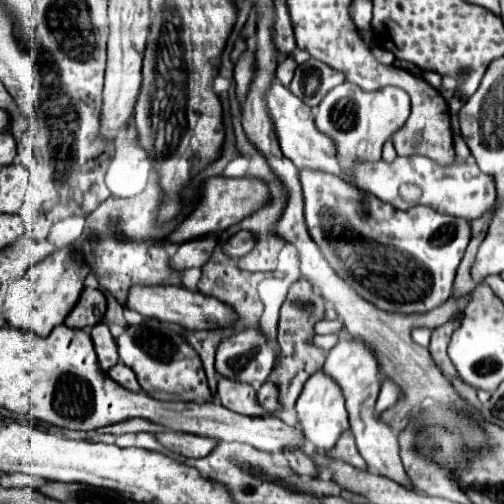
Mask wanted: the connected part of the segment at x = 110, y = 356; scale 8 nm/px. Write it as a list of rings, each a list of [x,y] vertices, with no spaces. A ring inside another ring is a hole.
[[[98,323],[98,325],[94,325],[94,329],[90,331],[90,337],[92,337],[94,349],[96,349],[100,367],[102,367],[104,371],[108,371],[112,365],[118,363],[118,353],[116,353],[116,343],[114,343],[112,333],[108,331],[108,327],[106,327],[104,323]]]

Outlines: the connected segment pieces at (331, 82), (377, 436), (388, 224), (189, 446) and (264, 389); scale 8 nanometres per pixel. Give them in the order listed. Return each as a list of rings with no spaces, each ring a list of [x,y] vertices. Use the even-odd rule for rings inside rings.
[[[310,59],[308,63],[296,67],[290,91],[306,105],[316,107],[322,101],[322,97],[340,83],[344,83],[342,73],[336,73],[334,69],[328,69],[328,65]]]
[[[356,341],[338,343],[336,347],[332,347],[328,351],[322,371],[340,385],[340,389],[346,397],[350,427],[356,437],[360,455],[364,457],[364,461],[368,465],[368,471],[384,475],[404,487],[410,487],[410,481],[402,469],[400,455],[398,455],[398,435],[394,431],[390,431],[384,423],[380,423],[374,415],[374,403],[376,403],[376,397],[380,391],[380,381],[378,381],[378,365],[376,365],[372,351],[364,349],[364,345],[356,345]]]
[[[302,169],[300,183],[308,233],[336,273],[366,301],[396,313],[424,313],[440,307],[452,295],[456,269],[472,237],[468,221],[424,205],[406,211],[394,209],[370,193],[348,187],[340,177],[326,171]],[[360,197],[368,197],[370,201],[368,221],[356,217]],[[390,247],[404,255],[390,255]]]
[[[164,431],[158,433],[156,439],[174,453],[180,453],[184,457],[206,457],[214,447],[216,441],[210,437],[200,437],[200,435],[188,435],[188,433],[176,433],[176,431]]]
[[[266,381],[258,389],[256,397],[258,397],[258,403],[262,405],[262,409],[266,409],[268,413],[276,411],[276,385],[272,385],[272,381]]]

